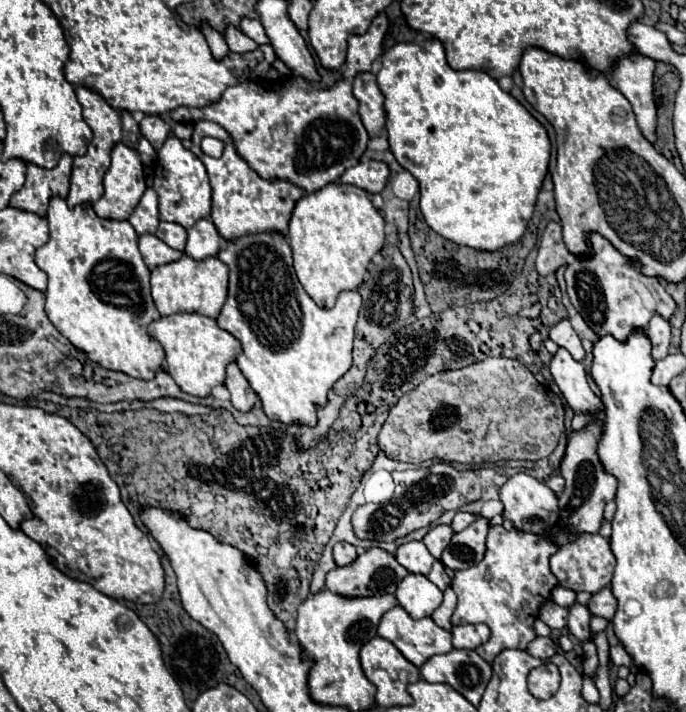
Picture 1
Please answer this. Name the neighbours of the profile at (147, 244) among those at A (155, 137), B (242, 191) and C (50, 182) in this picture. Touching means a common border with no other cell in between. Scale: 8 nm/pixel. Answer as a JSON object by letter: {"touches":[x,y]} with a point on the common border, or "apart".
{"A":"apart","B":"apart","C":"apart"}

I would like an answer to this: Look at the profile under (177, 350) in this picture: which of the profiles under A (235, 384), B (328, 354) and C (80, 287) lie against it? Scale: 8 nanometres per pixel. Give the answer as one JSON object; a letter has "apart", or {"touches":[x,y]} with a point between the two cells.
{"A":{"touches":[226,369]},"B":{"touches":[232,336]},"C":{"touches":[154,339]}}

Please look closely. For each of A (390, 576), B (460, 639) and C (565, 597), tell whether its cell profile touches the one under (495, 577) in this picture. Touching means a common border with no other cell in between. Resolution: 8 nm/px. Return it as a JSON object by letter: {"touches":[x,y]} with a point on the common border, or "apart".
{"A":"apart","B":{"touches":[477,623]},"C":{"touches":[551,591]}}

